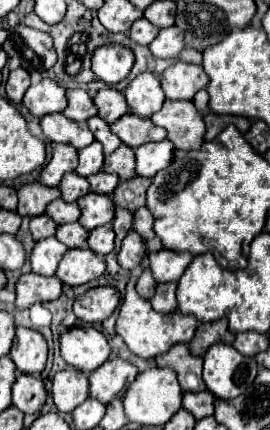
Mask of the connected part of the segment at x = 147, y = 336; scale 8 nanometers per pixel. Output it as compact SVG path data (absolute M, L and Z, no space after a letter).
M132 278L126 286L126 296L123 298L118 320L116 320L116 334L122 336L122 340L130 348L130 352L140 358L156 358L158 354L166 352L174 344L190 344L190 340L196 334L198 320L194 316L184 316L184 314L182 316L180 314L164 316L164 314L152 310L150 302L140 298L138 292L134 290L134 284L136 284L136 280Z

